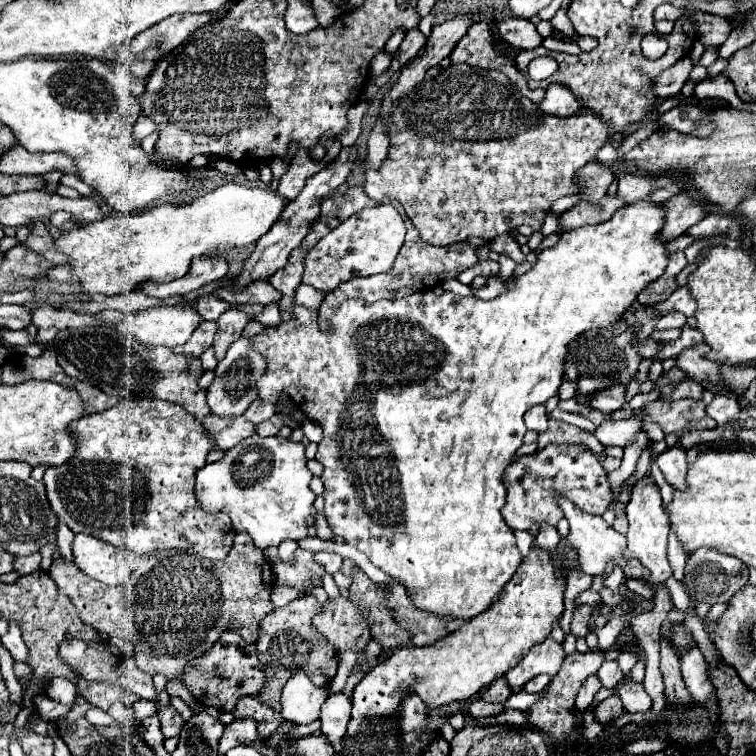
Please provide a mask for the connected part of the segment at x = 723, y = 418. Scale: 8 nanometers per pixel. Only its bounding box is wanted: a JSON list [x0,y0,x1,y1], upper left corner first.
[707,394,741,424]

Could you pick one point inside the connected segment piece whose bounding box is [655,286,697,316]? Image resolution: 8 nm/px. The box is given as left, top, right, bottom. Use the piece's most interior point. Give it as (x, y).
(681, 300)

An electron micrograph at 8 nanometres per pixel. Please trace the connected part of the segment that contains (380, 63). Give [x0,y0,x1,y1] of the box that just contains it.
[371,52,391,78]

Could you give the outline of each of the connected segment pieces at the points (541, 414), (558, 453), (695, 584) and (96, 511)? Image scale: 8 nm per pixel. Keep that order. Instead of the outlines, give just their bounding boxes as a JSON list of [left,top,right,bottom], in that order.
[[525,406,547,432],[501,444,613,538],[685,548,749,604],[43,398,235,560]]

